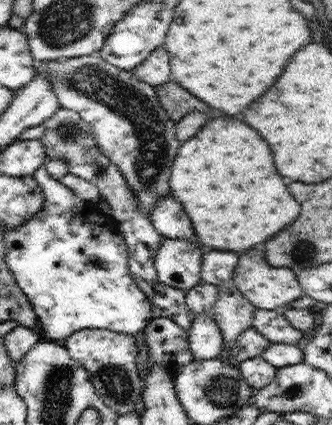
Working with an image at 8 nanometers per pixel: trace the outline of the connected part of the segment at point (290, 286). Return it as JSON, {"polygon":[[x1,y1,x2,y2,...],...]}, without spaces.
{"polygon":[[250,248,240,256,238,266,234,268,234,276,231,279,255,308,280,311,288,307,290,302,298,300,305,294,296,280,296,274,290,268,272,268,264,258,264,250,258,250,258,248]]}

